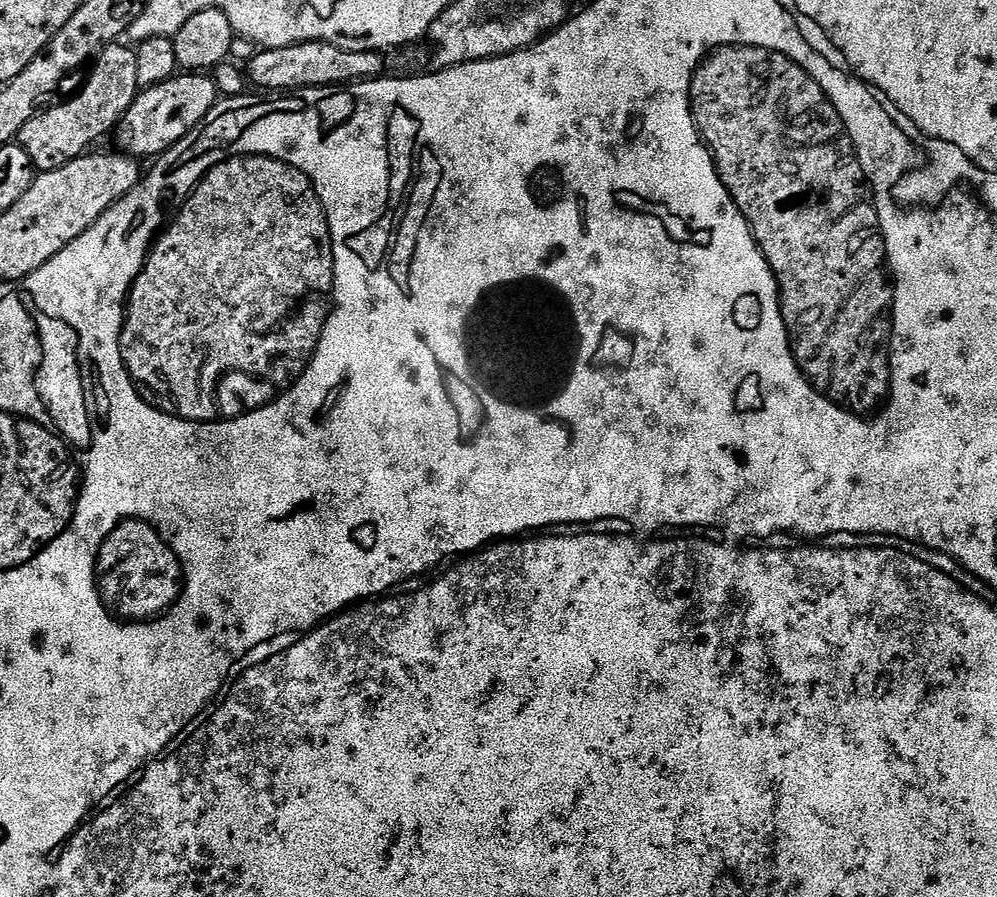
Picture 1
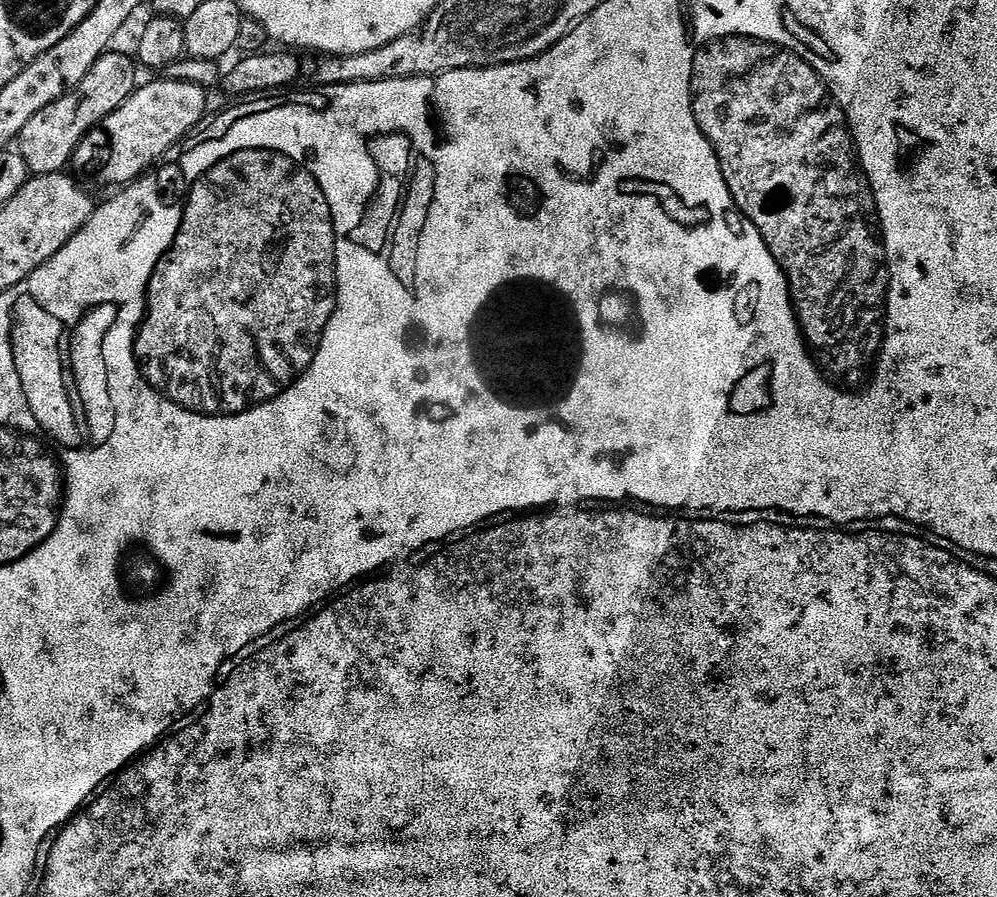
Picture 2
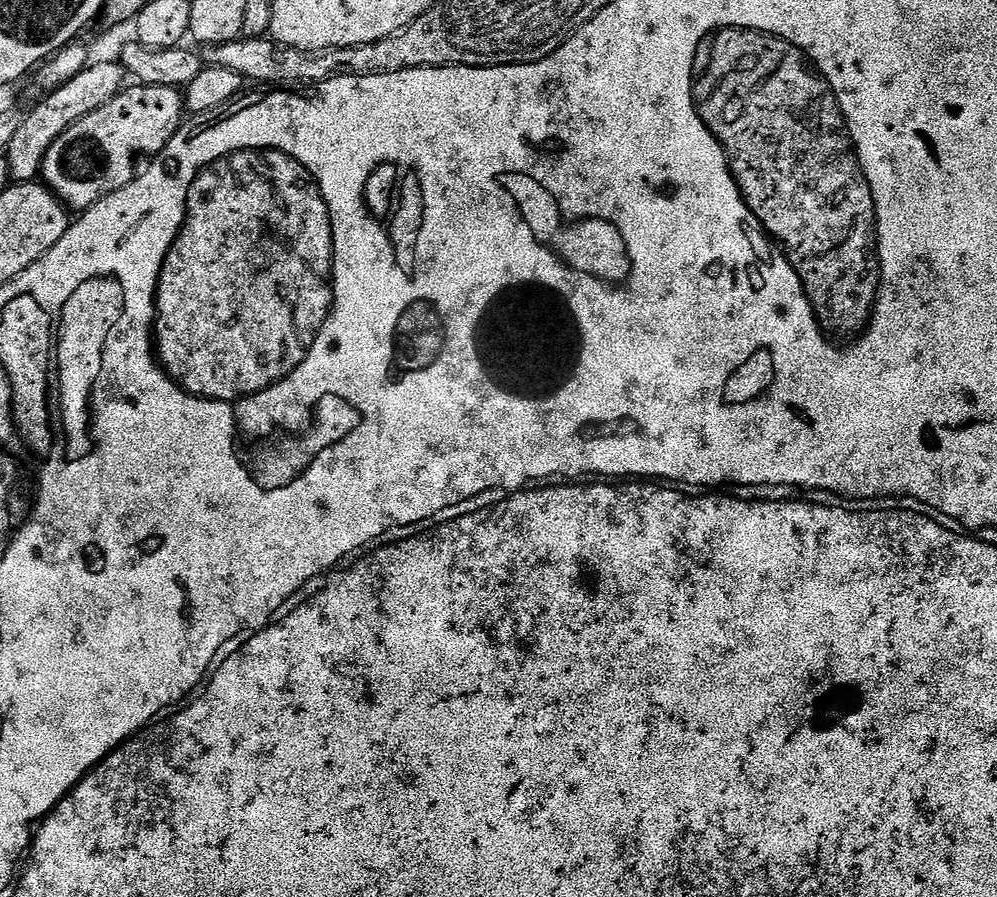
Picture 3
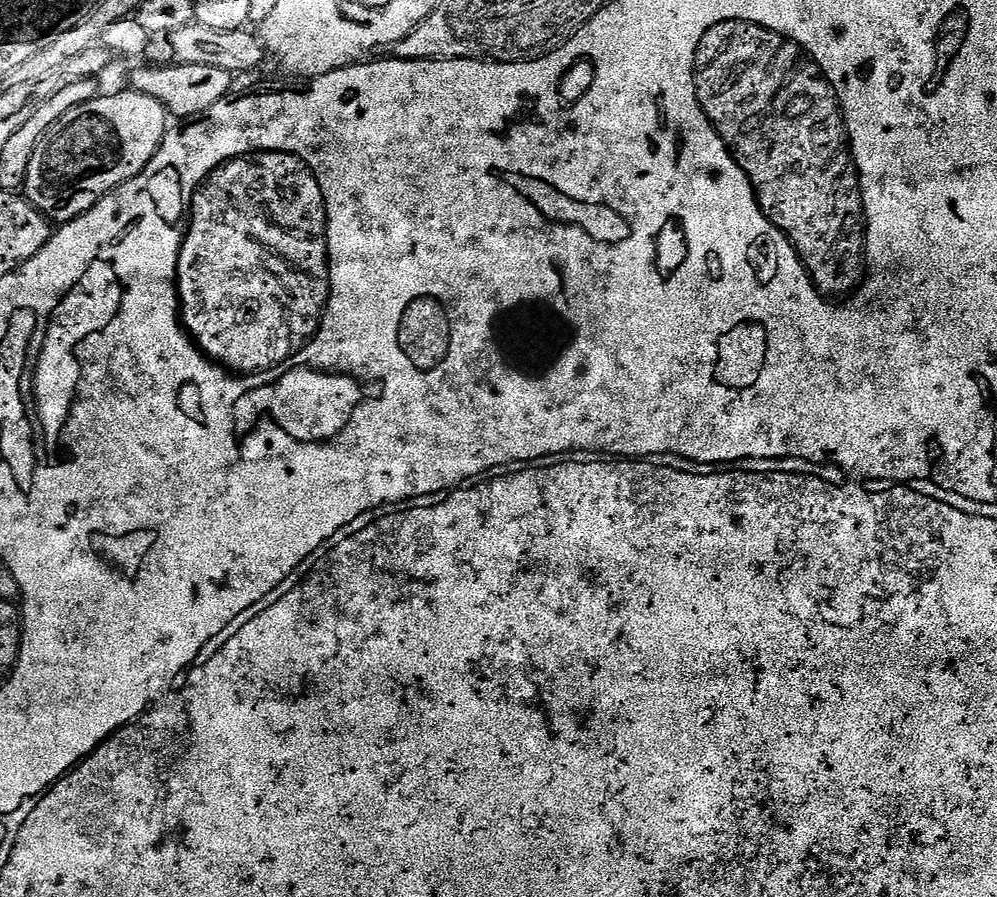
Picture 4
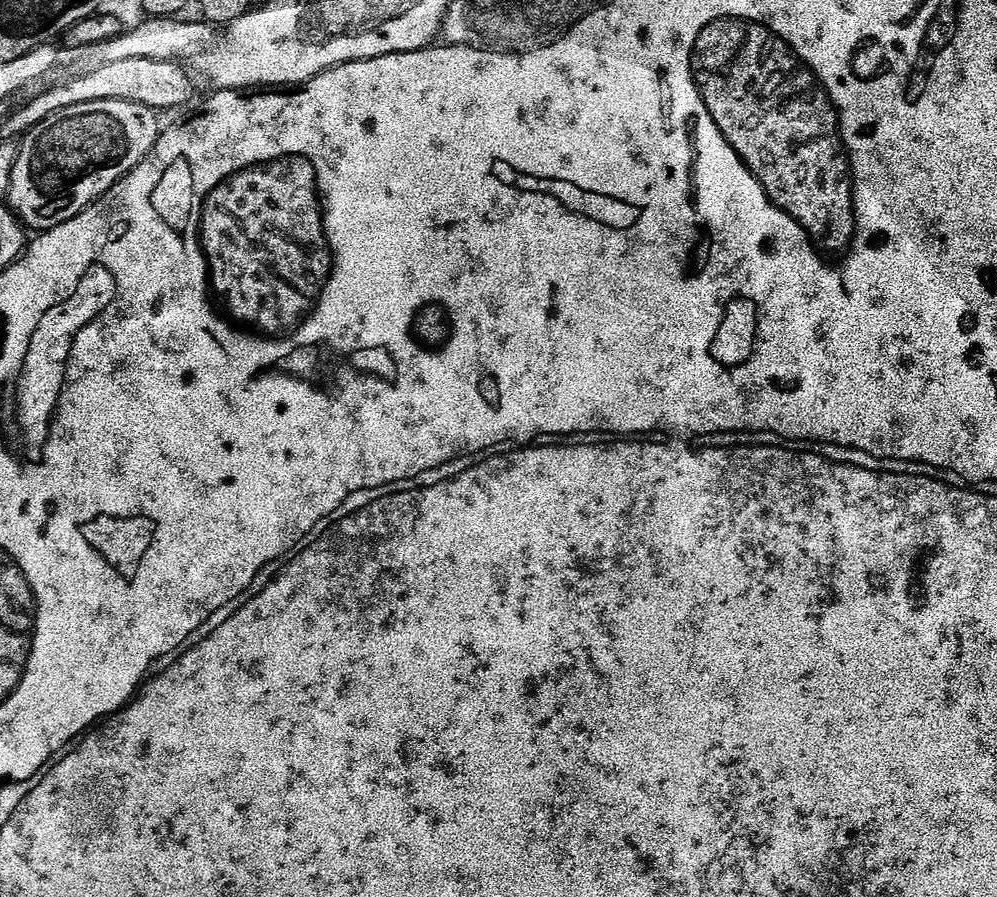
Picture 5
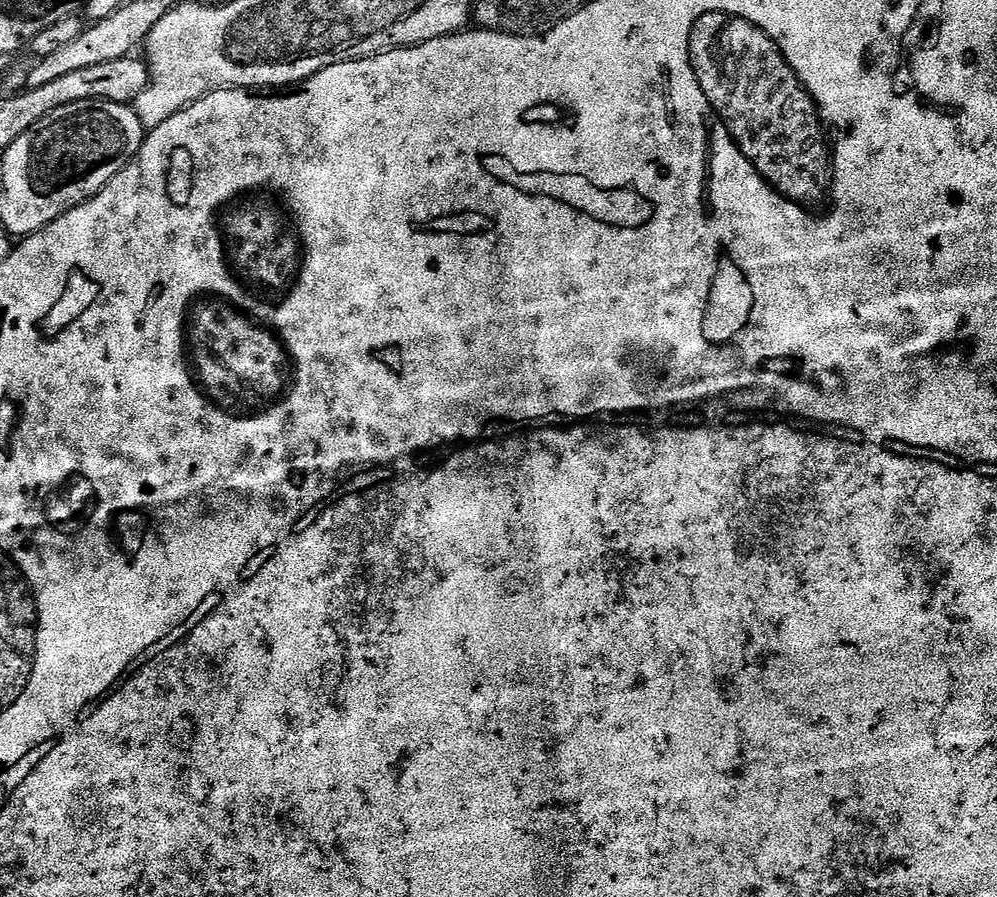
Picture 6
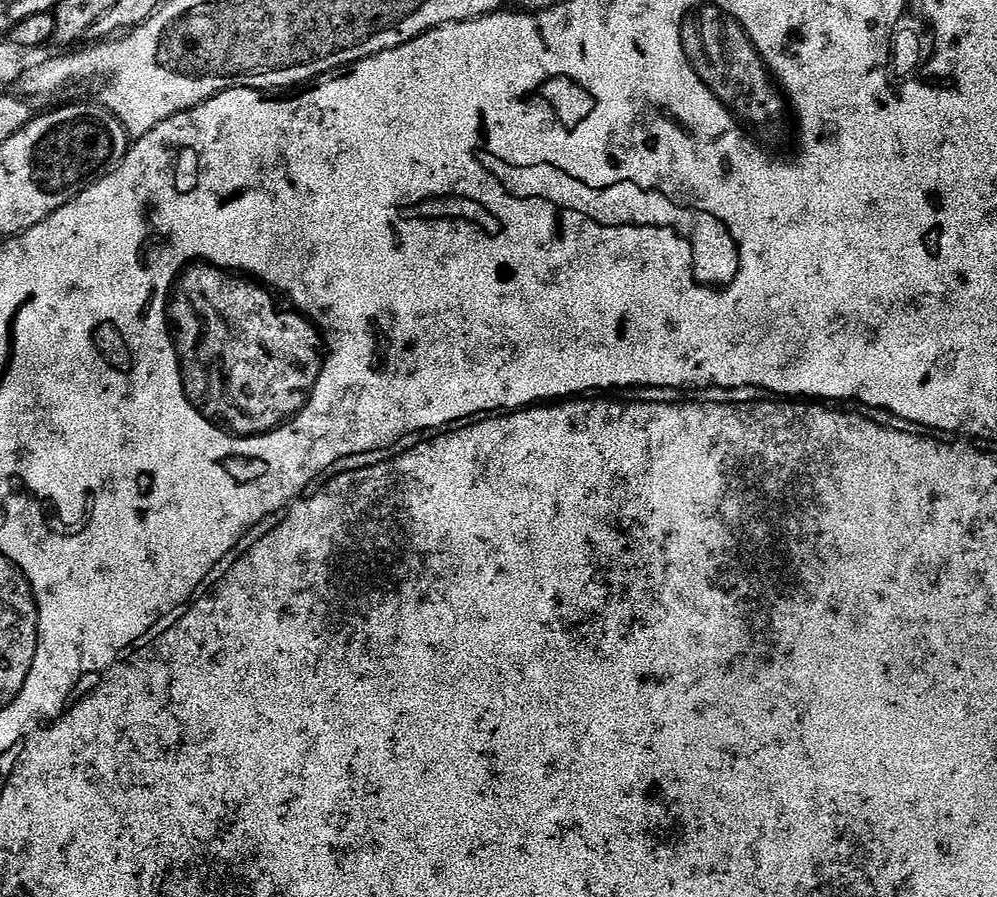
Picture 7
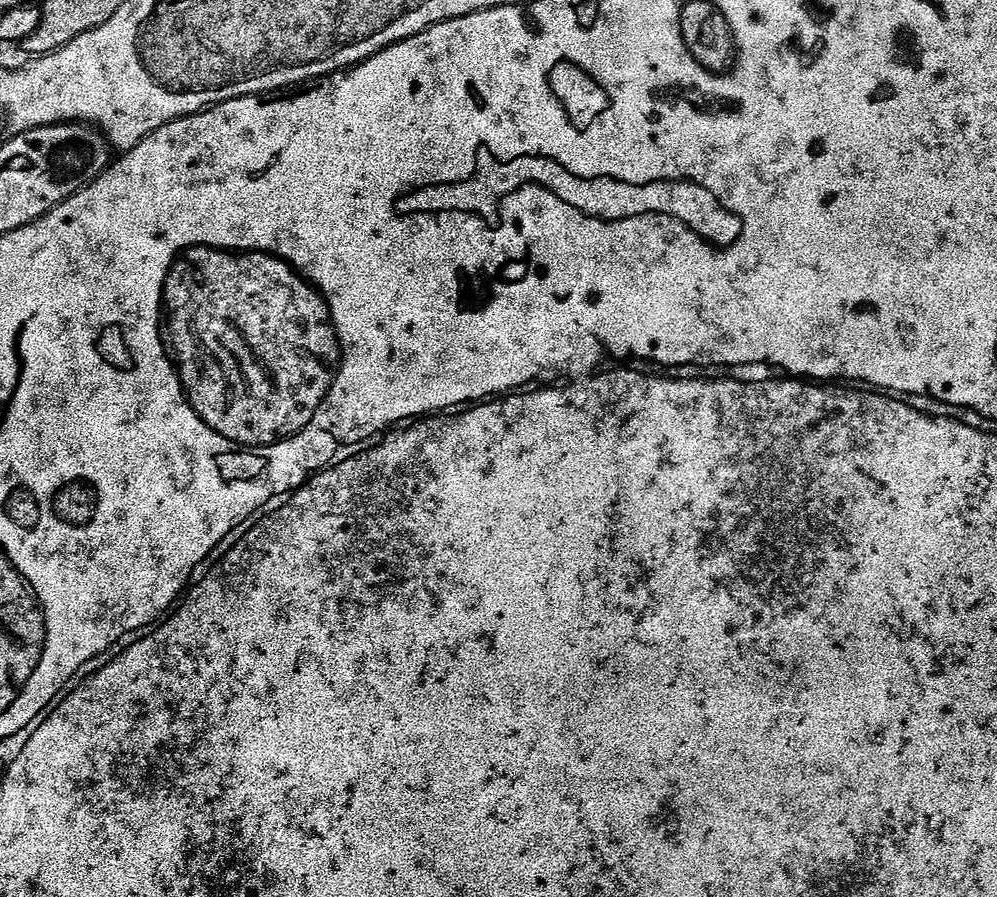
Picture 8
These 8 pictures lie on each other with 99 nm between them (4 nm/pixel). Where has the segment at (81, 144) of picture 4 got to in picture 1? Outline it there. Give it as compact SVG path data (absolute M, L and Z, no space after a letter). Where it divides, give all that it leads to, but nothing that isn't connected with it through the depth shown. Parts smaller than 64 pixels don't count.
M177 74L153 88L143 89L137 95L130 110L115 129L115 147L133 158L152 156L158 158L173 148L190 130L194 130L206 118L206 114L218 103L216 84L208 74Z

